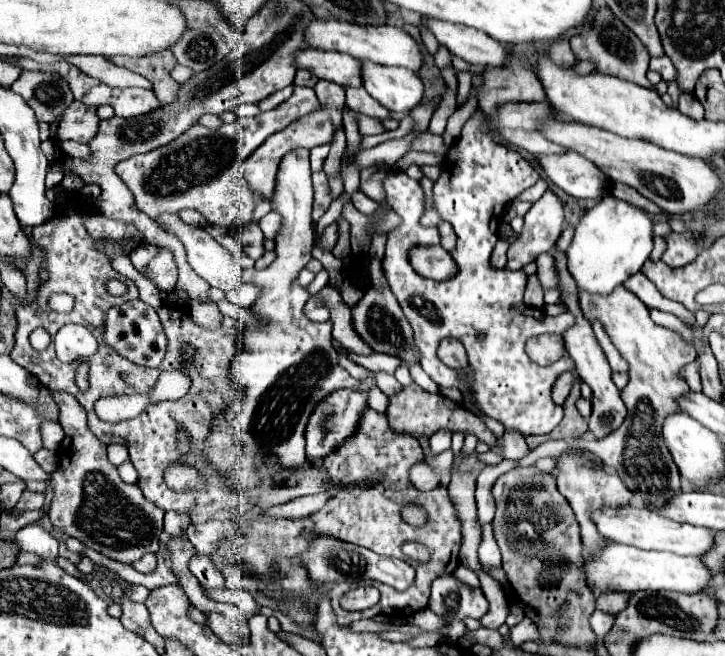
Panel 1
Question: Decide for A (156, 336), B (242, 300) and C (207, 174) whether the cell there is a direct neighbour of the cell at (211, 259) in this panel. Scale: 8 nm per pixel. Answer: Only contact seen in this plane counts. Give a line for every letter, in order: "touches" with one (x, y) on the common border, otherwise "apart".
A: apart
B: touches (237, 287)
C: touches (162, 215)

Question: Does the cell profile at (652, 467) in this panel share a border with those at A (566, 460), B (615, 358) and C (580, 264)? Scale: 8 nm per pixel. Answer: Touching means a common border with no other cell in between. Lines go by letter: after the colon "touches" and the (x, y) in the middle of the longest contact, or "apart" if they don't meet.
A: touches (619, 478)
B: touches (613, 342)
C: touches (599, 293)

